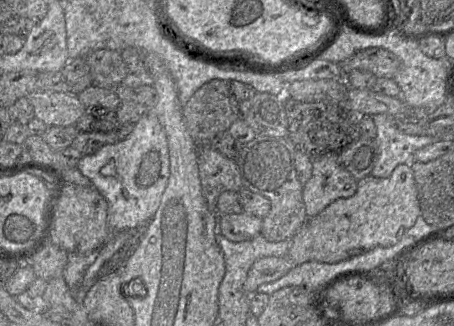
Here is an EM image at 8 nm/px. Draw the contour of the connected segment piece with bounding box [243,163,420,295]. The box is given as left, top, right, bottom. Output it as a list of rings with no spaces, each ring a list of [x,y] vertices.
[[[410,163],[398,165],[387,178],[368,175],[357,183],[355,194],[329,204],[305,224],[290,240],[290,248],[280,257],[263,257],[250,268],[244,291],[253,295],[259,286],[286,275],[294,267],[308,262],[337,263],[377,247],[398,243],[420,215],[420,205]]]

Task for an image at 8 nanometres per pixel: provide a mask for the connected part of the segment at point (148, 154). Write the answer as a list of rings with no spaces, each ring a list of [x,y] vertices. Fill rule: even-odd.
[[[144,110],[132,132],[121,141],[80,157],[76,167],[106,200],[111,233],[146,226],[156,213],[170,174],[168,141],[158,118]]]

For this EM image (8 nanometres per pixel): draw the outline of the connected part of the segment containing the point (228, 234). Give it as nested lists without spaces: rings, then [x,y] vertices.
[[[240,214],[219,215],[218,232],[232,242],[251,239],[260,234],[262,218]]]

